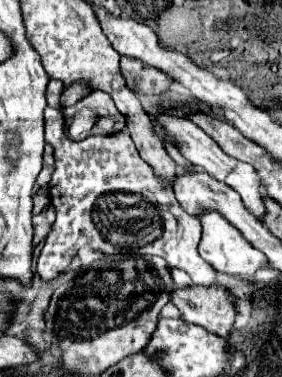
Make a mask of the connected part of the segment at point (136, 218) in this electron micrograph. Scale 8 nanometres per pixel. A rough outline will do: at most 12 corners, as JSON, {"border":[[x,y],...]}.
{"border":[[45,108],[57,220],[37,260],[155,254],[211,286],[201,224],[131,136],[69,140]]}

